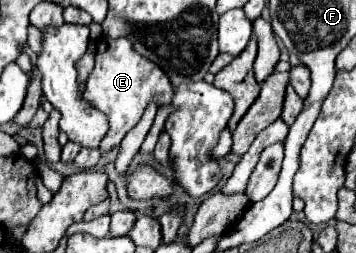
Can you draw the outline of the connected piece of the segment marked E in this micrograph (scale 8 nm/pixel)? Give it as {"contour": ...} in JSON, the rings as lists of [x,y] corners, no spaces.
{"contour":[[[125,38],[111,40],[107,46],[97,46],[95,54],[95,66],[87,78],[85,84],[85,98],[91,100],[95,108],[99,108],[109,118],[109,132],[103,138],[99,150],[109,152],[113,146],[121,144],[125,134],[141,120],[145,108],[149,102],[157,104],[169,104],[173,98],[173,88],[169,78],[163,74],[163,70],[157,68],[151,60],[145,56],[139,56],[131,42]]]}

